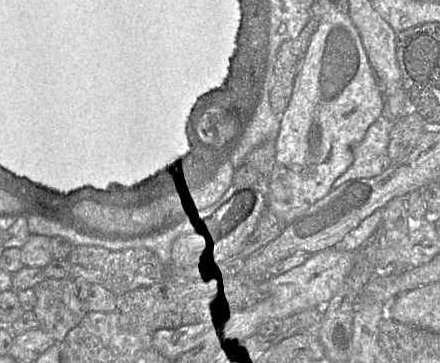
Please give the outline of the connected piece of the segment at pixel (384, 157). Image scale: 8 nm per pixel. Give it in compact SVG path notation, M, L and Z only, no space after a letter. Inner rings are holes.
M382 114L368 128L363 140L355 148L352 164L334 181L332 189L349 180L374 178L382 174L390 164L387 147L393 123Z

